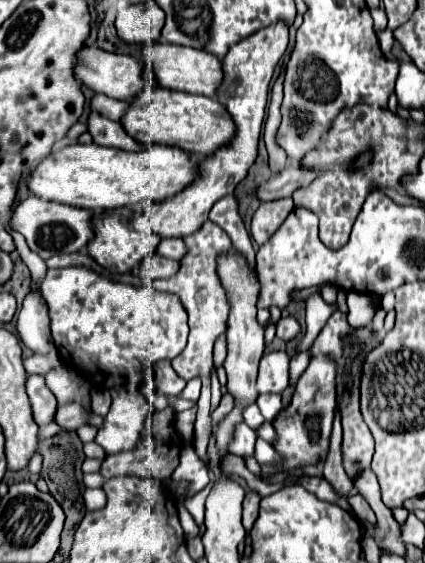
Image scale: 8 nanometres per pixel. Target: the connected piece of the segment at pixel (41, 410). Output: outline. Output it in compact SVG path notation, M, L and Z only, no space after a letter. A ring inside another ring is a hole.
M28 375L26 379L26 391L32 403L32 413L38 425L46 425L54 419L56 413L56 397L48 389L44 375Z

